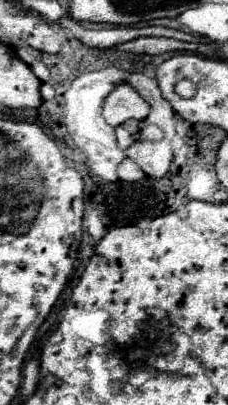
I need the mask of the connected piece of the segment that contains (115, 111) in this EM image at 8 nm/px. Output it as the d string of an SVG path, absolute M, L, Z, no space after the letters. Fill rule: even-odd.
M118 84L104 102L104 120L110 126L120 126L126 120L144 120L148 116L148 104L138 96L130 84Z

